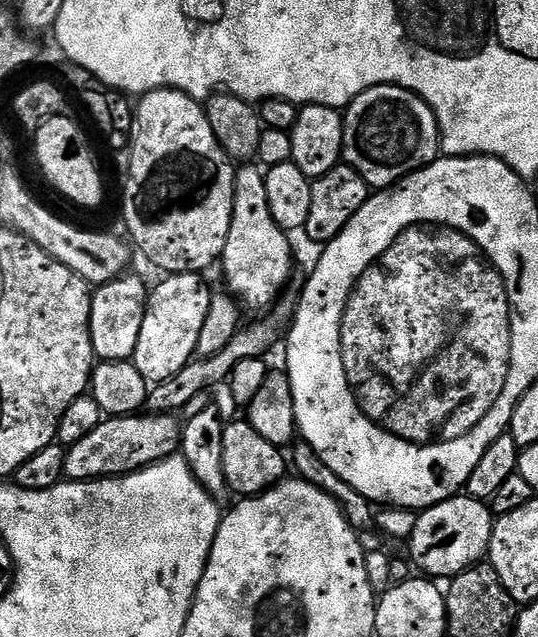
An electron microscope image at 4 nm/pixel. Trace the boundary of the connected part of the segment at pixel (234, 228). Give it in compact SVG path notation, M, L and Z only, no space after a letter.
M252 162L237 167L234 214L230 222L230 238L226 238L222 265L224 264L224 280L228 283L227 291L245 309L253 308L256 312L263 308L271 309L289 287L288 279L292 276L292 244L288 240L291 240L289 233L280 228L278 222L274 222L274 214L270 214L264 172Z

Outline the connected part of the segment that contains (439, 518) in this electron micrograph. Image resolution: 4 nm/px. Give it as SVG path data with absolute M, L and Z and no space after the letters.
M457 494L432 508L425 508L417 515L410 537L411 563L417 569L420 567L428 578L451 578L467 568L475 568L487 557L493 523L491 507L467 494Z

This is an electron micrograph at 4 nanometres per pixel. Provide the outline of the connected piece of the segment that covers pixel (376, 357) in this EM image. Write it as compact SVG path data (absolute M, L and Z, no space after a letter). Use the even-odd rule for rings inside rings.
M425 224L406 229L390 246L390 250L386 250L386 254L382 254L380 259L375 264L371 264L367 272L356 281L356 290L348 299L348 308L344 312L344 323L350 327L346 326L341 330L340 341L344 349L348 350L352 348L353 340L356 343L357 354L368 359L368 368L360 368L358 361L349 359L346 364L348 381L352 383L352 391L356 394L361 410L375 424L388 432L392 432L390 414L398 408L398 404L404 406L410 404L410 396L416 392L416 384L422 384L428 370L436 364L436 354L444 356L446 330L450 326L452 316L456 314L474 314L482 320L482 328L486 332L484 338L488 340L488 350L480 350L474 354L480 358L484 366L490 366L492 372L496 372L490 374L490 376L498 376L496 382L500 382L496 384L496 393L502 394L502 386L506 386L506 374L510 370L512 349L512 309L508 307L508 291L500 275L483 263L476 264L475 256L478 256L478 249L469 236L463 236L452 228L448 228L442 234L442 224ZM475 288L476 303L472 307L468 302L468 295ZM494 326L505 326L504 332L500 334L492 332Z

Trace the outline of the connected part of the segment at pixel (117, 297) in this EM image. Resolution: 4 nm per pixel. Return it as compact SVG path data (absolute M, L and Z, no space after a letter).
M132 275L119 276L117 280L99 285L92 293L90 342L92 355L97 361L131 361L134 350L138 346L138 334L142 334L142 318L146 314L150 288Z

